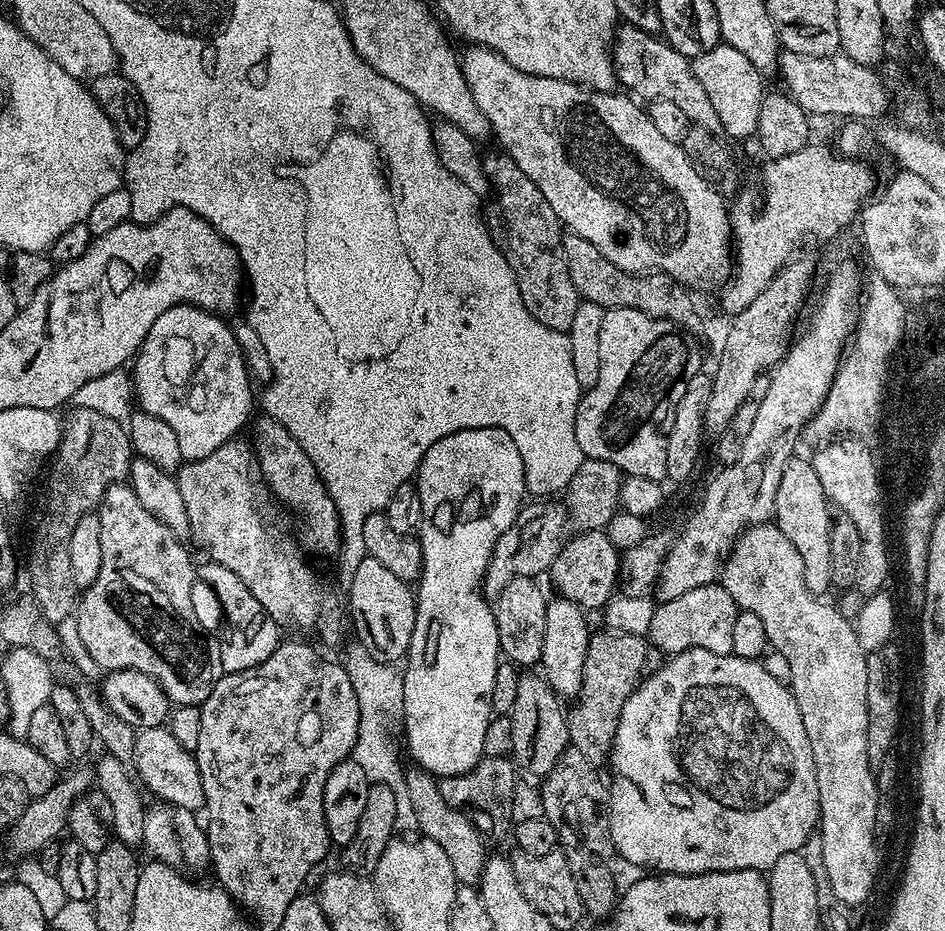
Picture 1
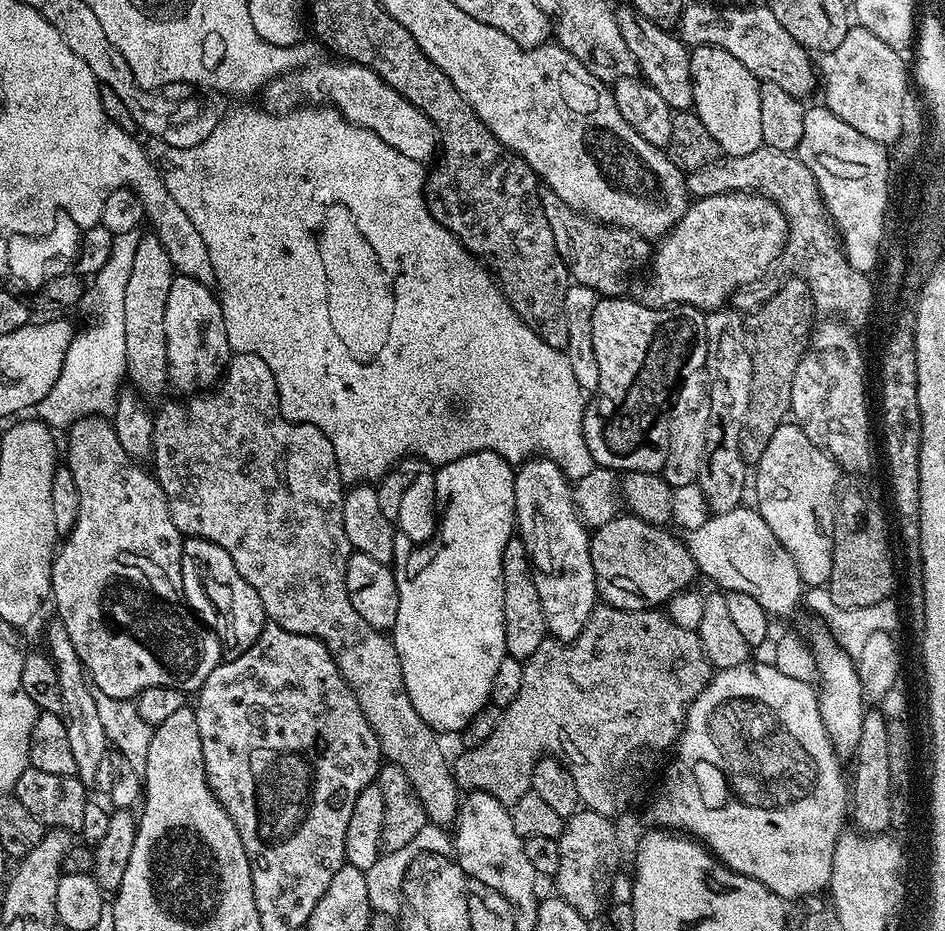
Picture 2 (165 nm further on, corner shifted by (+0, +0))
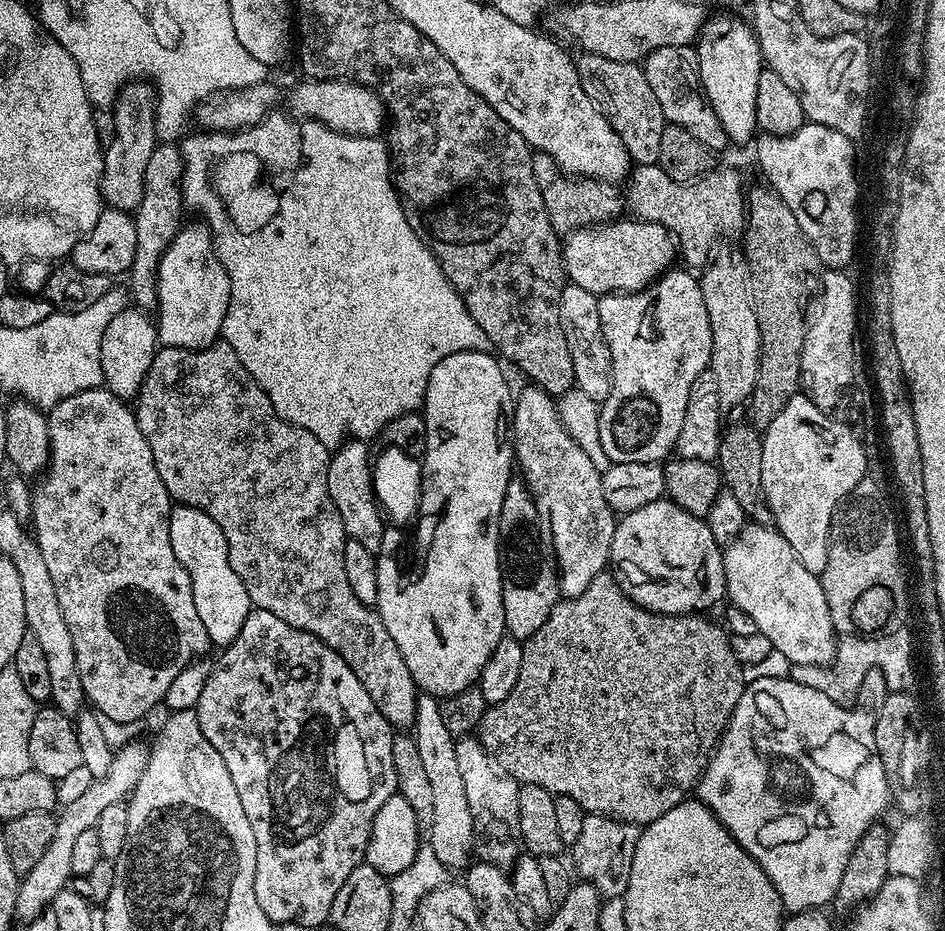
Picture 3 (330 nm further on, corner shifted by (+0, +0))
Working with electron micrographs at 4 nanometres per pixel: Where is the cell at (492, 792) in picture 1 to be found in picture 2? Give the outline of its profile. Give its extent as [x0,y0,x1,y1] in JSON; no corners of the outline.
[451,603,710,818]

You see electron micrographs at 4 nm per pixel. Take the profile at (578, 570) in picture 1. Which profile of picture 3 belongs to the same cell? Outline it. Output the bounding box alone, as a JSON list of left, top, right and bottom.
[608,498,727,616]

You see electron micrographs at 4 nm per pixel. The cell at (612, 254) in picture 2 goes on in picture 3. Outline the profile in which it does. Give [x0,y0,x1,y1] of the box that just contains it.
[532,152,625,234]

